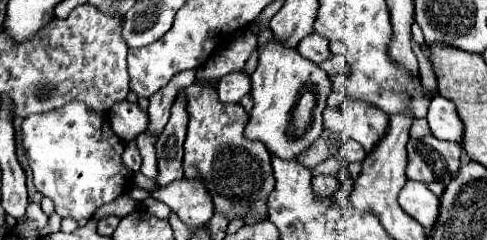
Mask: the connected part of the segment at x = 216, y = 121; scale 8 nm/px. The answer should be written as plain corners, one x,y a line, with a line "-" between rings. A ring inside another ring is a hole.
194,82
184,89
188,94
188,134
184,142
184,174
204,176
212,194
216,212
224,212
230,220
244,216
244,224
268,220
266,200
274,188
270,154
258,142
244,138
248,114
242,104
218,102
216,82

